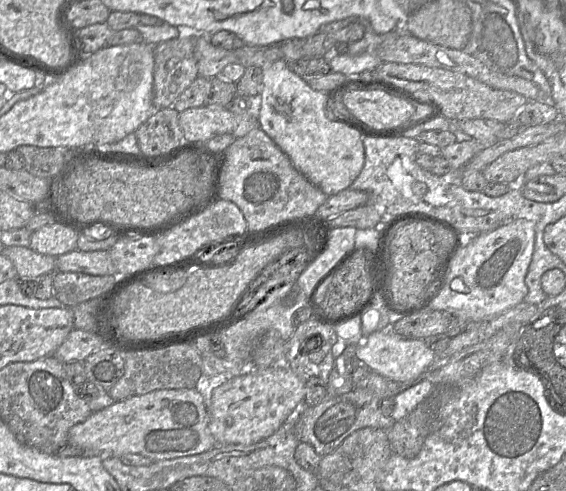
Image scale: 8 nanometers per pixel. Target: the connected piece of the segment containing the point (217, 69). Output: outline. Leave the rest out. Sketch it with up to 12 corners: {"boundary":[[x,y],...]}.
{"boundary":[[209,35],[196,37],[198,76],[220,77],[236,63],[236,51],[214,46]]}

